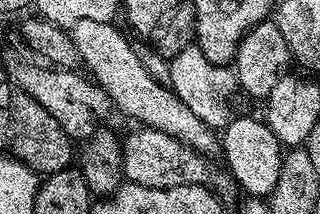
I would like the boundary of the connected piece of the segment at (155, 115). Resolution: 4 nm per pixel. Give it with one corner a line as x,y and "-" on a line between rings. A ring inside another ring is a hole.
78,20
70,28
72,43
78,52
83,69
90,75
91,81
108,93
113,107
121,110
128,118
140,122
141,127
161,130
166,136
174,136
182,144
194,148
199,154
212,156
218,150
217,131
211,130
178,96
167,86
158,84
144,67
141,51
136,51
128,43
129,35
112,22
102,20
-
88,70
89,71
88,71
-
92,73
92,74
91,74

